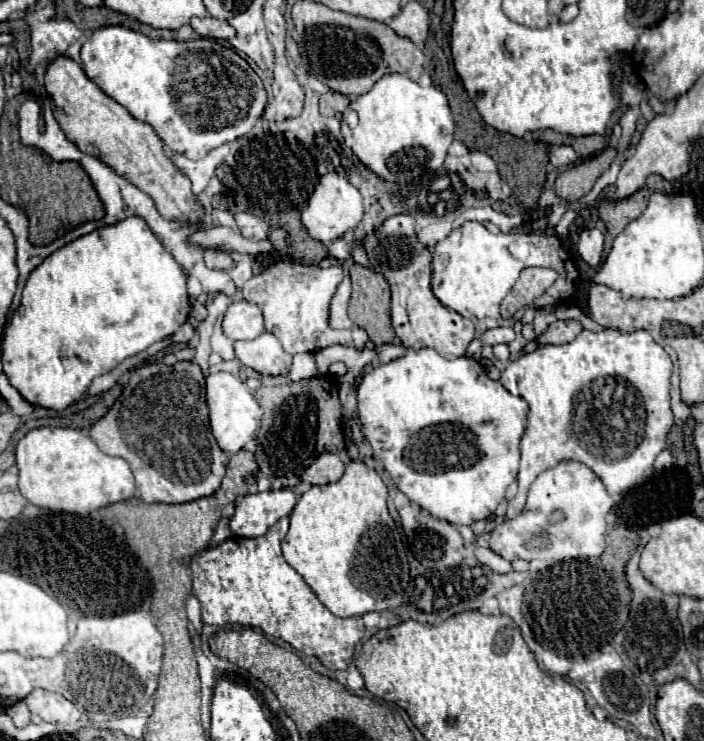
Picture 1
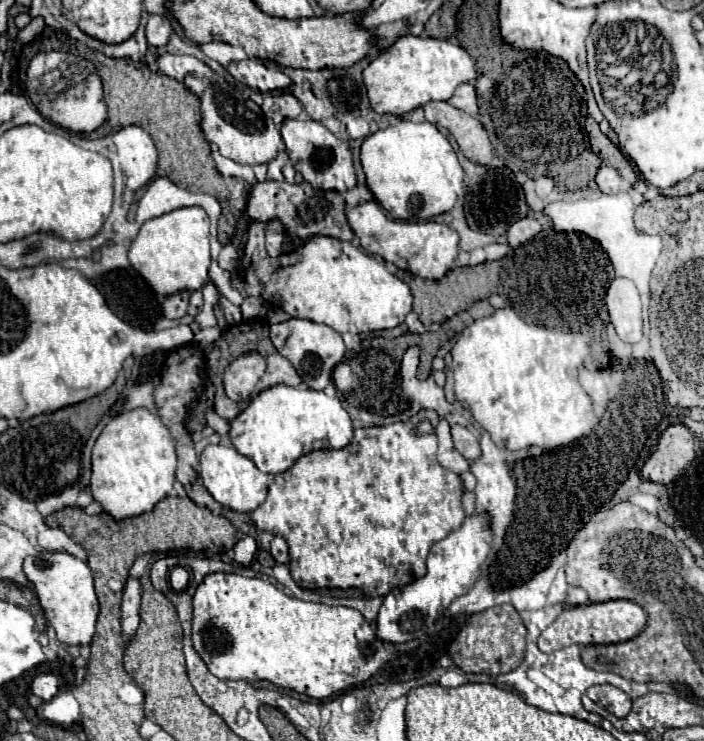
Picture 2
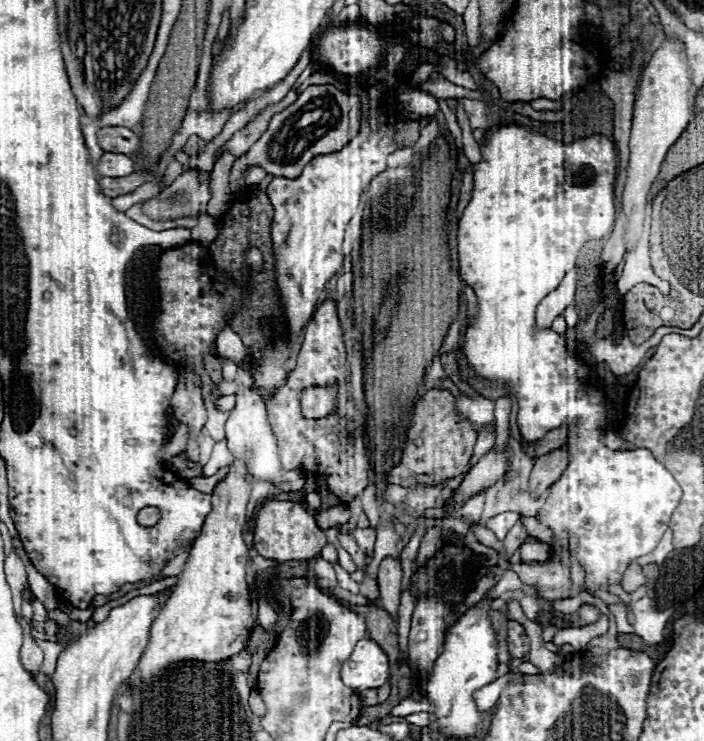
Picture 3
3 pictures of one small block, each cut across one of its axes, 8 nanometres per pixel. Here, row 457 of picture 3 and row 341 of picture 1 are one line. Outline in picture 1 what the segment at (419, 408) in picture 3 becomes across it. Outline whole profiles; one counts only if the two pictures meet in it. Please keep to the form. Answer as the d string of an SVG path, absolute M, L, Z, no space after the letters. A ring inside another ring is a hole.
M396 214L396 216L388 218L388 220L384 220L372 234L368 234L362 240L362 248L368 254L370 268L374 272L380 272L390 284L390 290L392 290L392 322L394 322L396 336L402 340L402 344L406 348L434 348L444 358L464 356L468 344L476 336L474 334L474 324L468 318L462 318L458 312L448 310L446 306L442 306L438 302L438 298L434 298L432 288L430 288L430 260L432 260L432 254L424 244L420 244L420 240L416 236L414 216Z

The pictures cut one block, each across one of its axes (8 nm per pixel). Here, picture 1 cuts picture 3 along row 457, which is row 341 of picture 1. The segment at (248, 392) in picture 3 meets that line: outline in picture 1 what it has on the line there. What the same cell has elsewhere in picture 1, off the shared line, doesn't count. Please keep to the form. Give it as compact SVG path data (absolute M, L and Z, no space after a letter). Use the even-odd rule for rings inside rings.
M268 332L250 342L234 342L234 352L244 366L250 366L256 372L268 376L284 376L292 364L292 356L286 354L278 338Z

